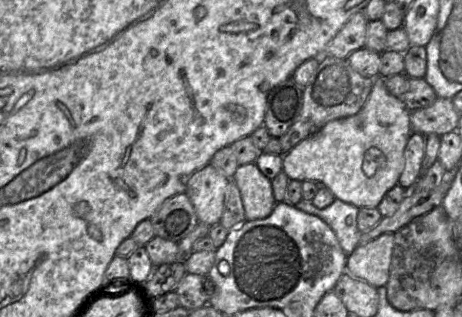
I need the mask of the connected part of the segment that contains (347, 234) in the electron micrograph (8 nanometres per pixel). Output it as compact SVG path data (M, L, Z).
M335 198L328 207L319 209L311 201L302 199L295 205L301 211L316 215L328 224L347 256L359 245L361 232L357 225L358 207Z

